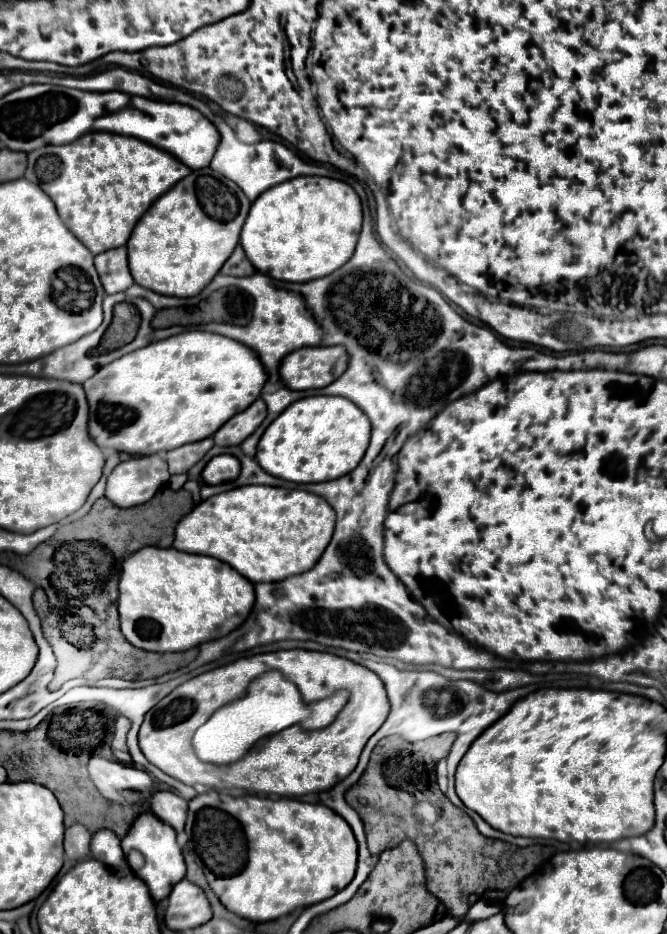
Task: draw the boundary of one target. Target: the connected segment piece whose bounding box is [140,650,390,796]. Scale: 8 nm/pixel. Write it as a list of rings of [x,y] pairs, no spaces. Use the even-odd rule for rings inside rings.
[[[278,650],[240,658],[234,664],[204,672],[174,688],[144,716],[140,726],[140,748],[150,764],[188,786],[204,784],[214,790],[242,788],[254,794],[270,792],[280,796],[302,796],[336,786],[356,768],[362,748],[380,724],[384,724],[388,708],[390,704],[384,696],[384,684],[380,684],[380,678],[372,670],[328,652]],[[268,670],[278,670],[286,680],[294,682],[306,704],[324,700],[336,690],[348,690],[348,704],[338,712],[332,724],[320,730],[304,730],[300,726],[284,728],[282,732],[260,740],[260,744],[256,744],[256,748],[236,764],[214,766],[196,760],[190,744],[196,728],[204,724],[216,708],[244,696],[248,686]]]

